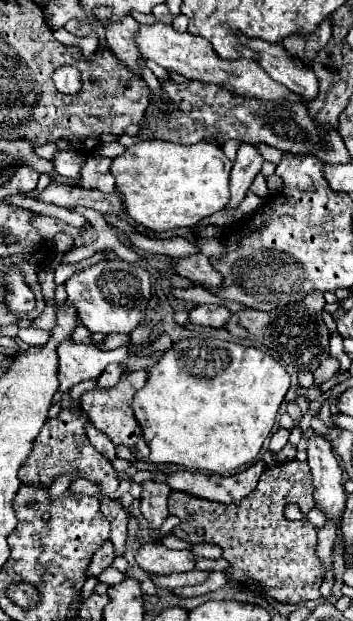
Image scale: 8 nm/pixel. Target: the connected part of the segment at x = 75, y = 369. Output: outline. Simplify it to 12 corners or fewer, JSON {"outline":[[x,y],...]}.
{"outline":[[66,339],[56,347],[60,389],[98,379],[110,361],[126,359],[128,347],[100,351]]}

